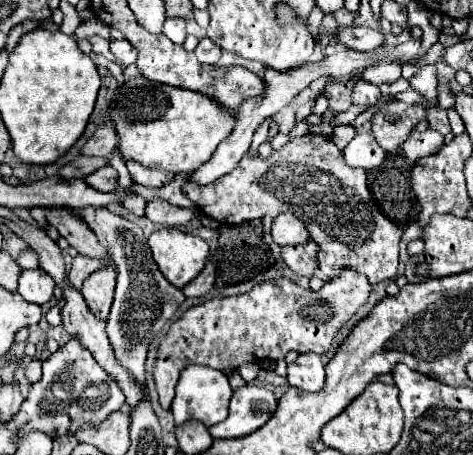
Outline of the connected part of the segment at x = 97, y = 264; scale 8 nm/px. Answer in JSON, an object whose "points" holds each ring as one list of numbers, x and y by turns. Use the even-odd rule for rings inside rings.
{"points":[[76,256,74,258,74,262,72,262,72,270,68,272,68,276,70,276,70,282,76,286,76,288,80,288,82,286,82,282,84,282,84,278,86,276,90,276,92,272,96,272,98,268,102,268,104,266,104,260,92,260,92,258,88,258,88,256]]}

